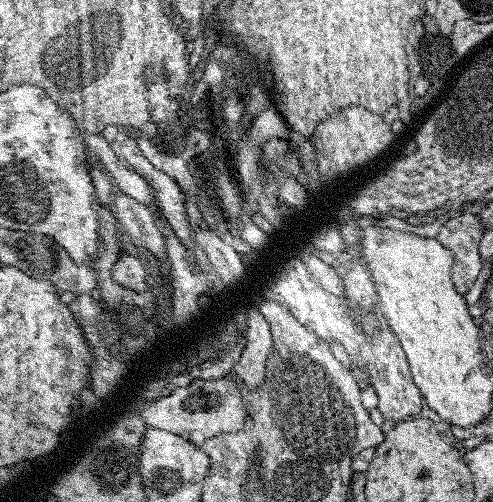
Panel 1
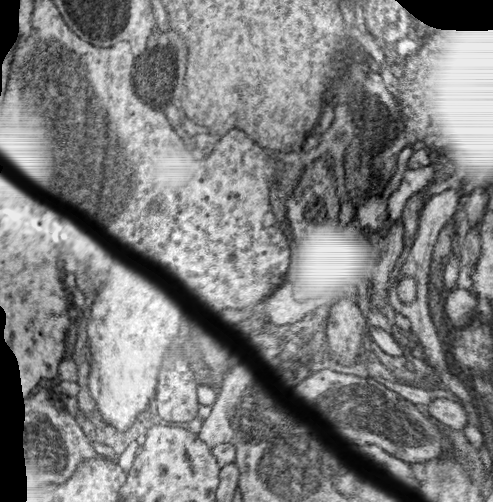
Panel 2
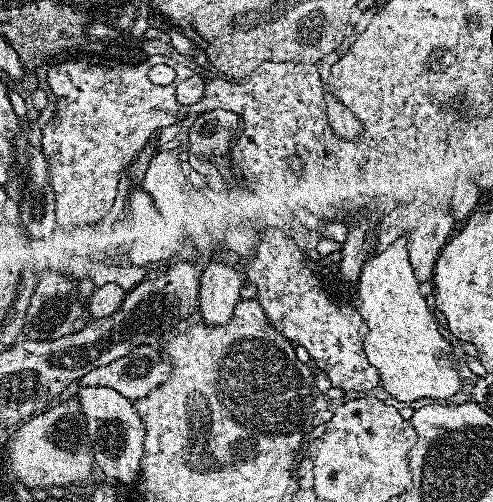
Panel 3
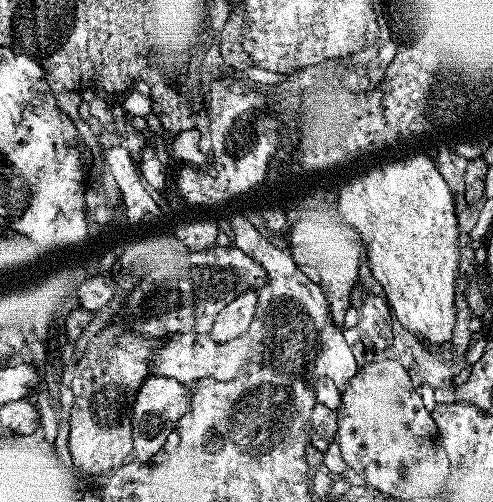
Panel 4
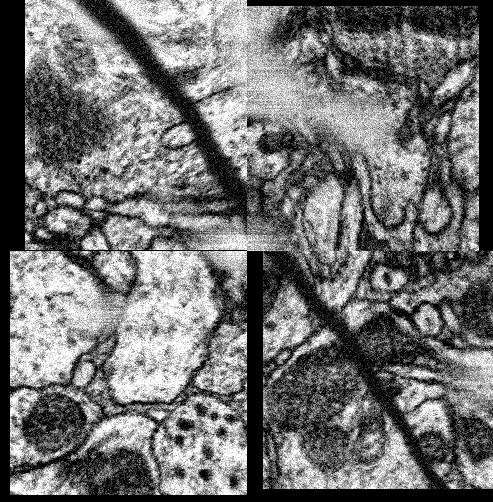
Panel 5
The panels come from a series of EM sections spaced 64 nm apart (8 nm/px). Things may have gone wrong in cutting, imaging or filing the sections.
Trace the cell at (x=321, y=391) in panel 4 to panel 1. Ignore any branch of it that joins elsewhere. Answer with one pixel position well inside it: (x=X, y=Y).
(x=361, y=463)

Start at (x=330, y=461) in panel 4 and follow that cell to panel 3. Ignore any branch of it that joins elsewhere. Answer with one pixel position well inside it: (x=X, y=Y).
(x=304, y=499)

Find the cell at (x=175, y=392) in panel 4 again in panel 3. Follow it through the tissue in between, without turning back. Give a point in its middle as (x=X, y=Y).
(x=115, y=428)

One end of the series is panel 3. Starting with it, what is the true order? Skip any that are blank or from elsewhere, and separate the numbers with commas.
3, 5, 1, 2, 4

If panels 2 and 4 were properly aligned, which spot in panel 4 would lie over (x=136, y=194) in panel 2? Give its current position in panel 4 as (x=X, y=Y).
(x=429, y=116)

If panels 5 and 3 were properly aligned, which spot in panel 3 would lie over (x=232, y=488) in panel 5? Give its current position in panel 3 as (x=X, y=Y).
(x=337, y=491)

